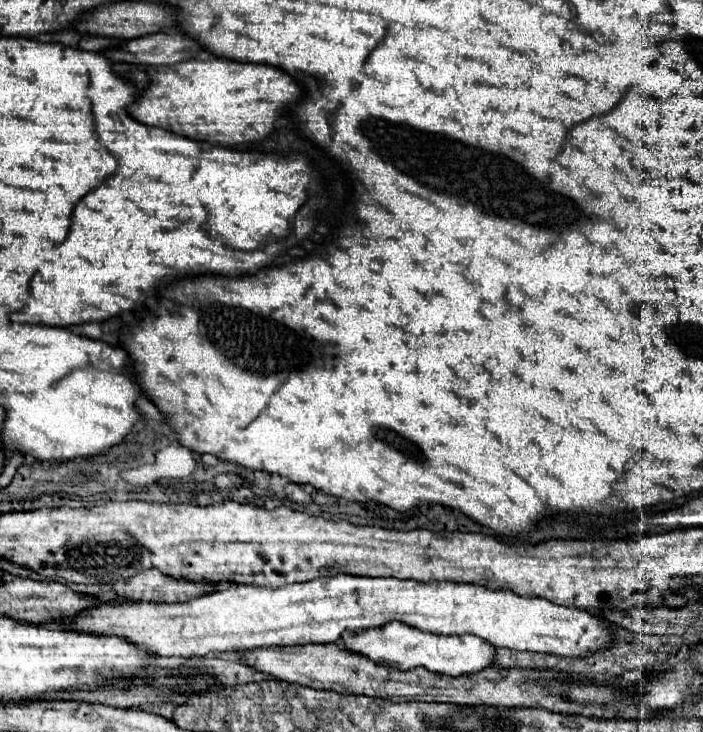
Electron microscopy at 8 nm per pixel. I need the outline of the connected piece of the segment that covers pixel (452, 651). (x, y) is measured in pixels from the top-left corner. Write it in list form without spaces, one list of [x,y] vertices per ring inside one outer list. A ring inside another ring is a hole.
[[[386,623],[386,627],[378,627],[378,631],[362,631],[362,635],[346,635],[342,639],[342,647],[346,651],[354,651],[356,655],[366,655],[374,663],[382,663],[386,667],[396,669],[414,669],[424,667],[442,675],[464,675],[482,671],[490,663],[494,663],[494,647],[476,635],[436,635],[428,631],[418,631],[414,627],[406,627],[406,623]]]

